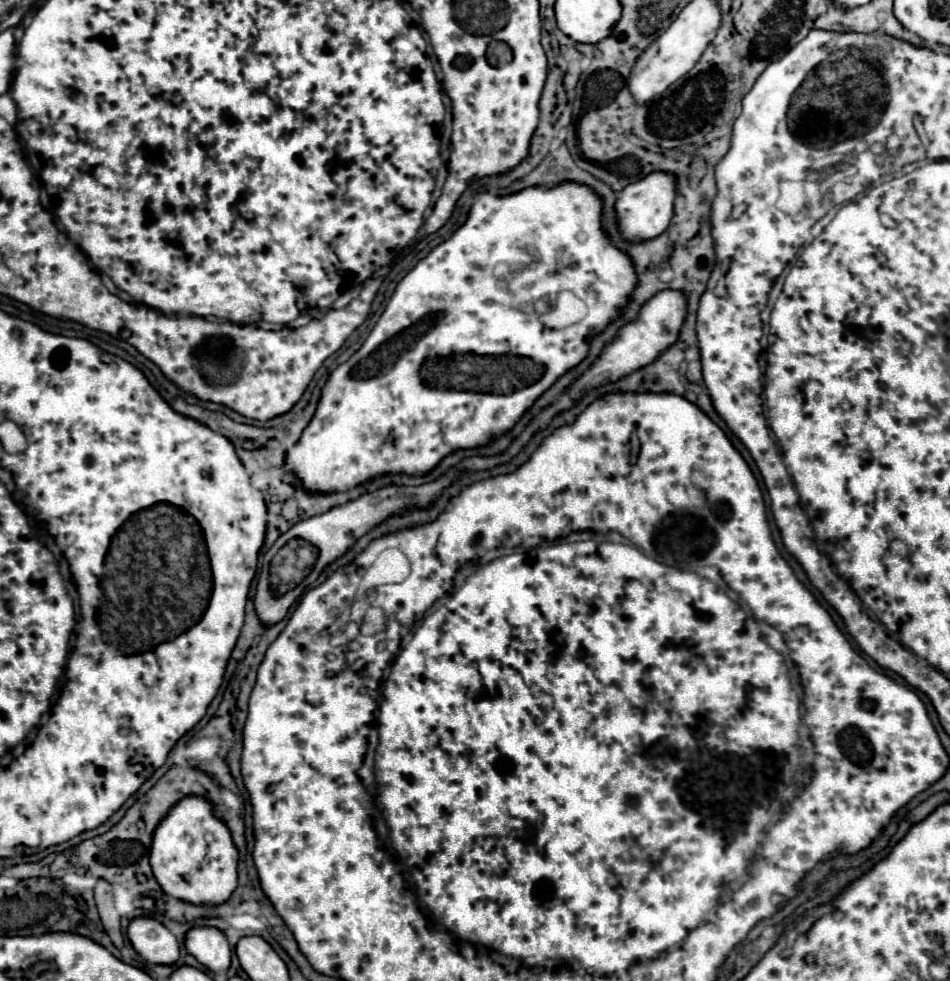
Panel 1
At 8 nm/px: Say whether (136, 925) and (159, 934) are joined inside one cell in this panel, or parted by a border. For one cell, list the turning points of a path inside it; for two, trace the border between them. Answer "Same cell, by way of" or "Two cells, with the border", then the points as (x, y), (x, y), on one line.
Same cell, by way of (150, 924)

